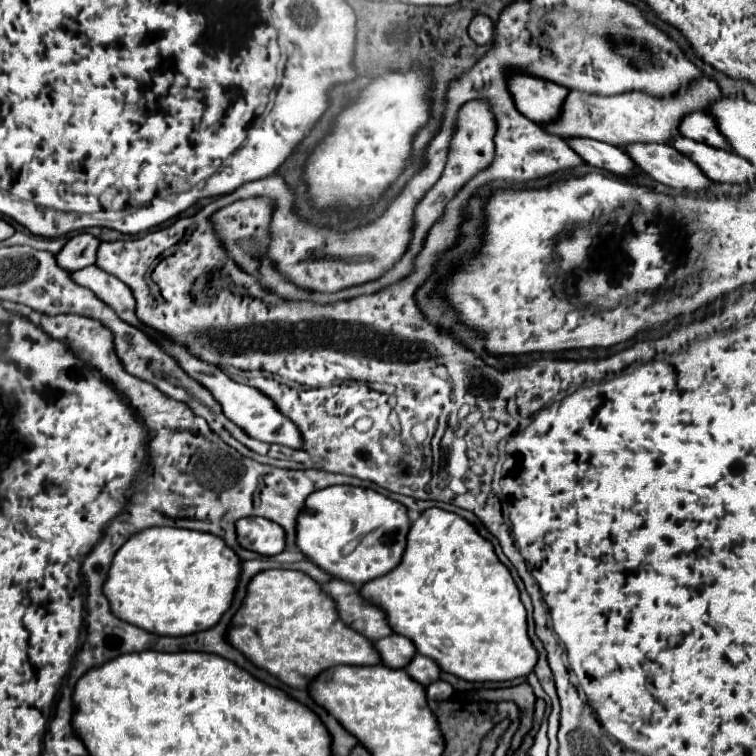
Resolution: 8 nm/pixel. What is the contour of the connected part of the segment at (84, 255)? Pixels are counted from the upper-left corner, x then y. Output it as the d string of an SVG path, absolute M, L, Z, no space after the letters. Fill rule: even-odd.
M80 233L68 239L68 243L62 247L62 251L56 255L58 265L66 271L78 271L88 265L94 265L96 251L100 241L90 233Z

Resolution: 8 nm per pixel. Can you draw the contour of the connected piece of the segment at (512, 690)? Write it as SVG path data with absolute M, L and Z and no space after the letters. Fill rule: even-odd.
M520 683L516 687L508 687L508 689L490 689L490 691L480 691L478 699L488 699L488 701L514 701L520 709L520 727L512 737L509 754L513 754L518 747L522 737L530 731L532 727L532 715L534 715L534 691L528 683Z

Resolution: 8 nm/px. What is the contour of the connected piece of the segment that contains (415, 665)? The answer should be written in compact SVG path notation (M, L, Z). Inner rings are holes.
M418 653L414 655L412 663L408 663L406 673L408 673L416 683L422 683L422 685L430 685L432 681L440 679L440 669L438 669L438 665L436 665L432 659L428 659L428 657L424 657L424 655L418 655Z

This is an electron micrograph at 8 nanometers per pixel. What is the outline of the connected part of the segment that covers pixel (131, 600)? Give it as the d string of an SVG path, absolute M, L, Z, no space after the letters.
M152 527L132 535L132 539L128 539L128 543L116 551L108 571L108 583L104 583L104 595L108 595L108 601L112 603L112 613L120 615L120 619L126 623L144 627L156 635L182 637L210 629L220 621L232 603L238 575L240 559L220 537L190 529Z

